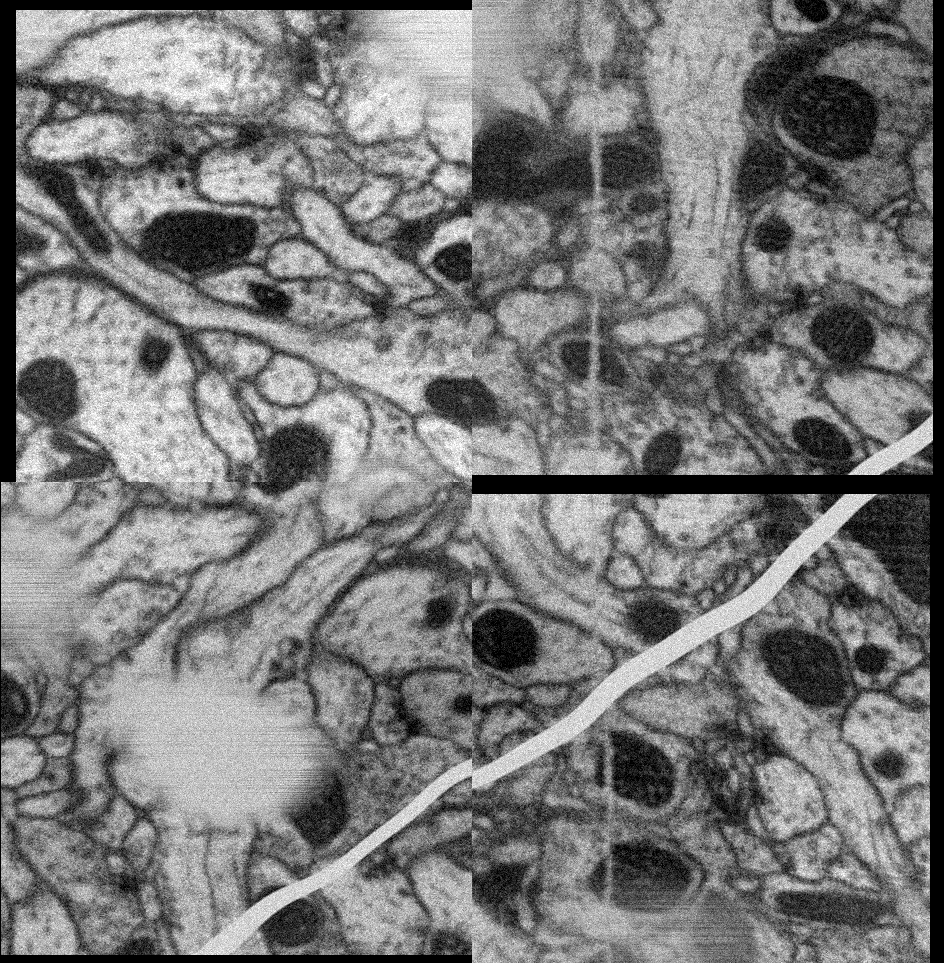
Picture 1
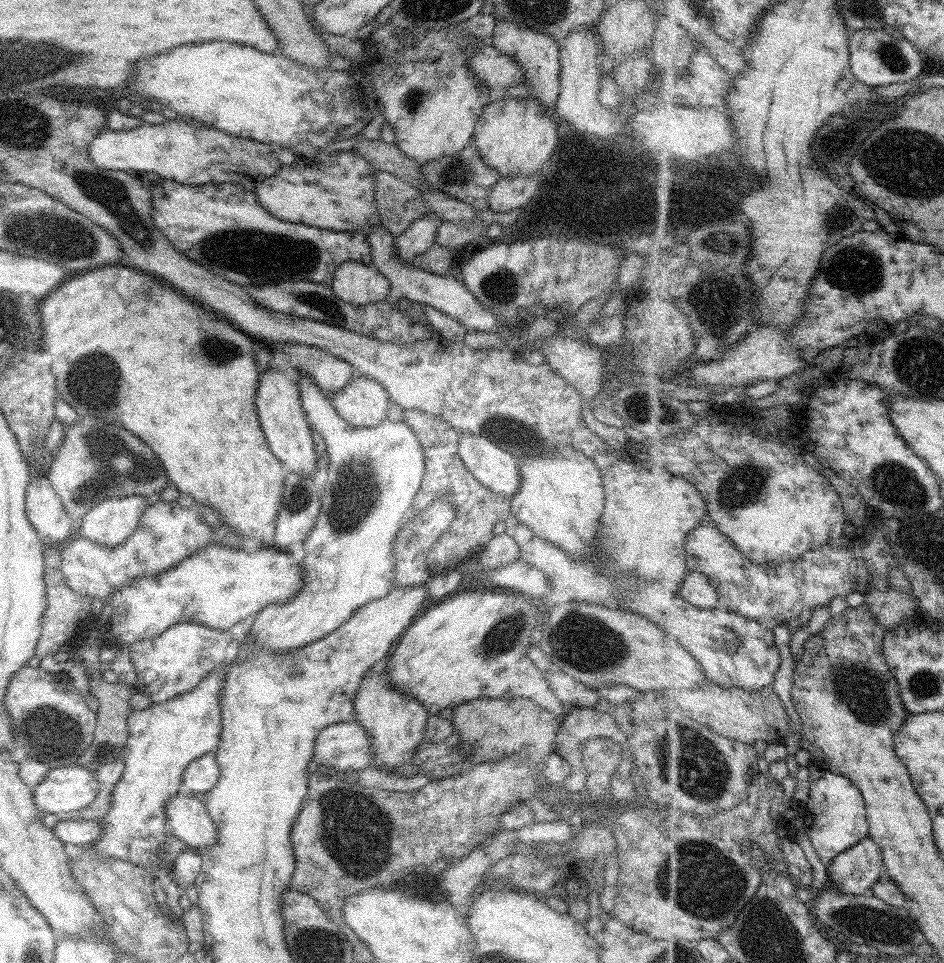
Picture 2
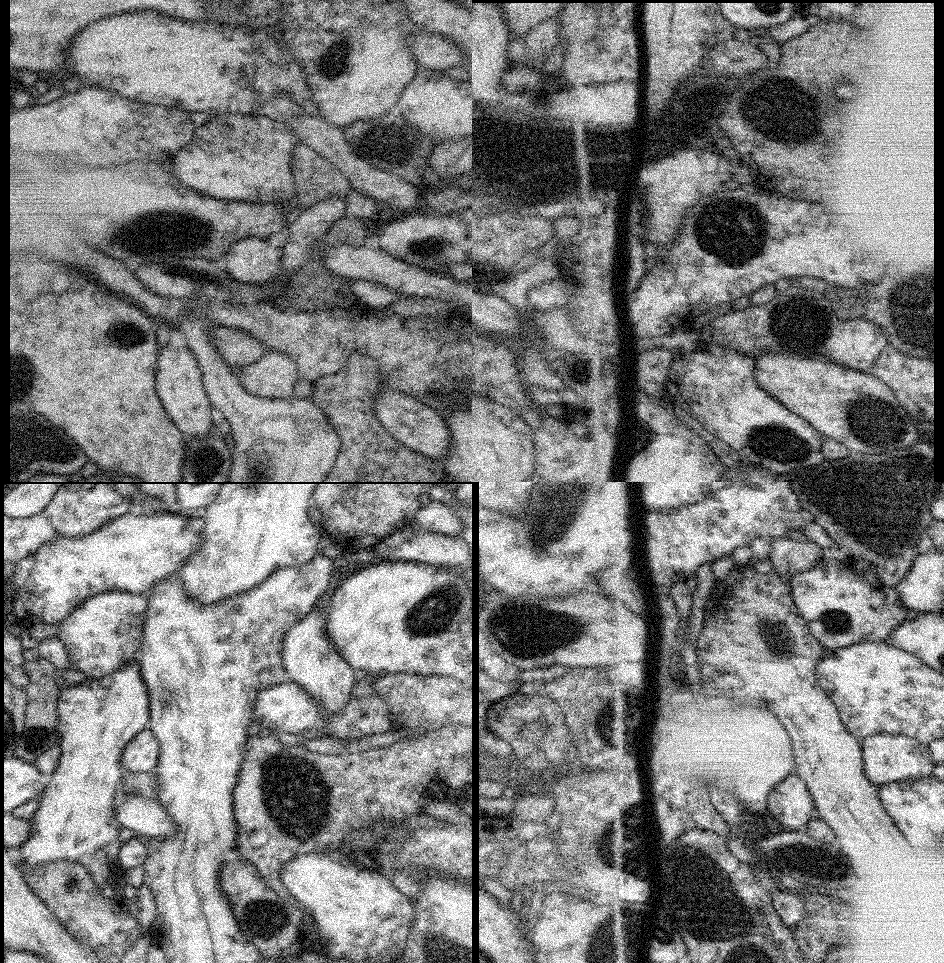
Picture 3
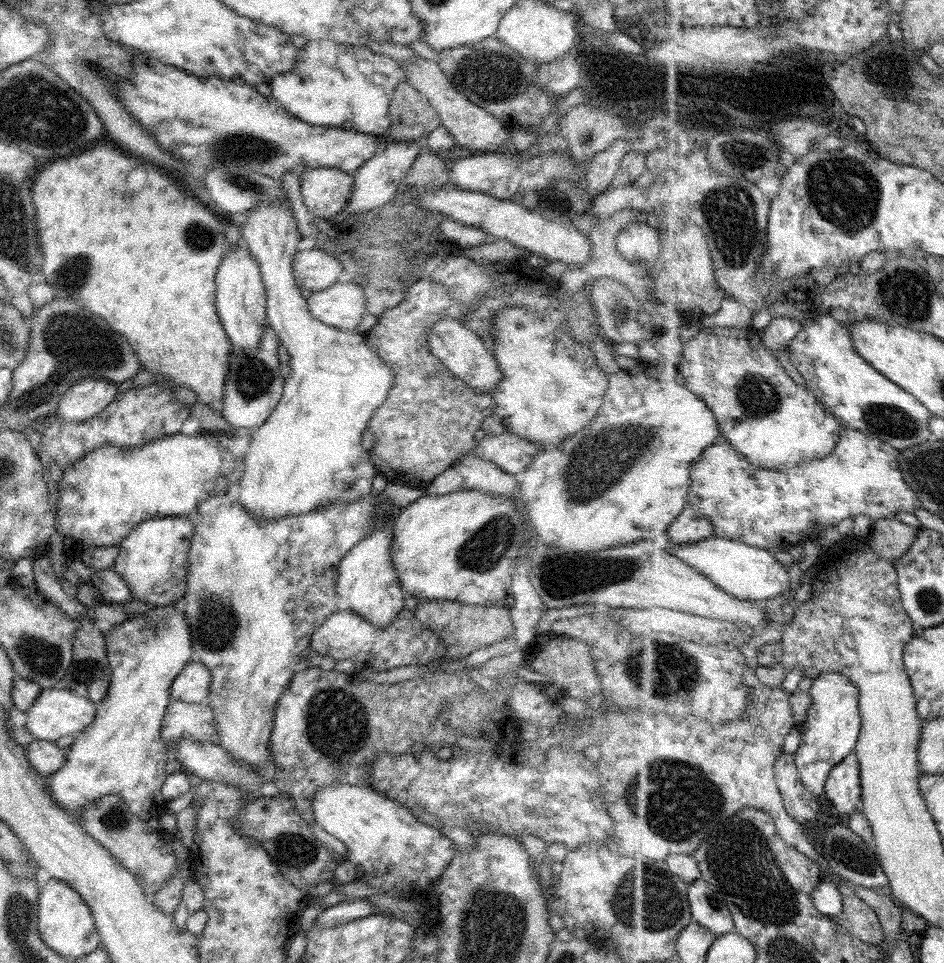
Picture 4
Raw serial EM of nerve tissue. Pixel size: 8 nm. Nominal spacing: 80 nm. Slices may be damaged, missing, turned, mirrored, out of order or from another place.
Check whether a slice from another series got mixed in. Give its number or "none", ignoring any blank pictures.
none

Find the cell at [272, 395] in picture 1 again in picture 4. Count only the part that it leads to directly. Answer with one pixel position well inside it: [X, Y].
[341, 306]

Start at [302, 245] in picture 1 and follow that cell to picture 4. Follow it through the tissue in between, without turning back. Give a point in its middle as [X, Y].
[325, 191]

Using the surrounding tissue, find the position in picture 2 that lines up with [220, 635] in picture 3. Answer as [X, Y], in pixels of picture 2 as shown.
[294, 673]

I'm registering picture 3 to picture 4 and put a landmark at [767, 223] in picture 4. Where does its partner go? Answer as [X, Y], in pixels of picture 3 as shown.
[648, 263]

